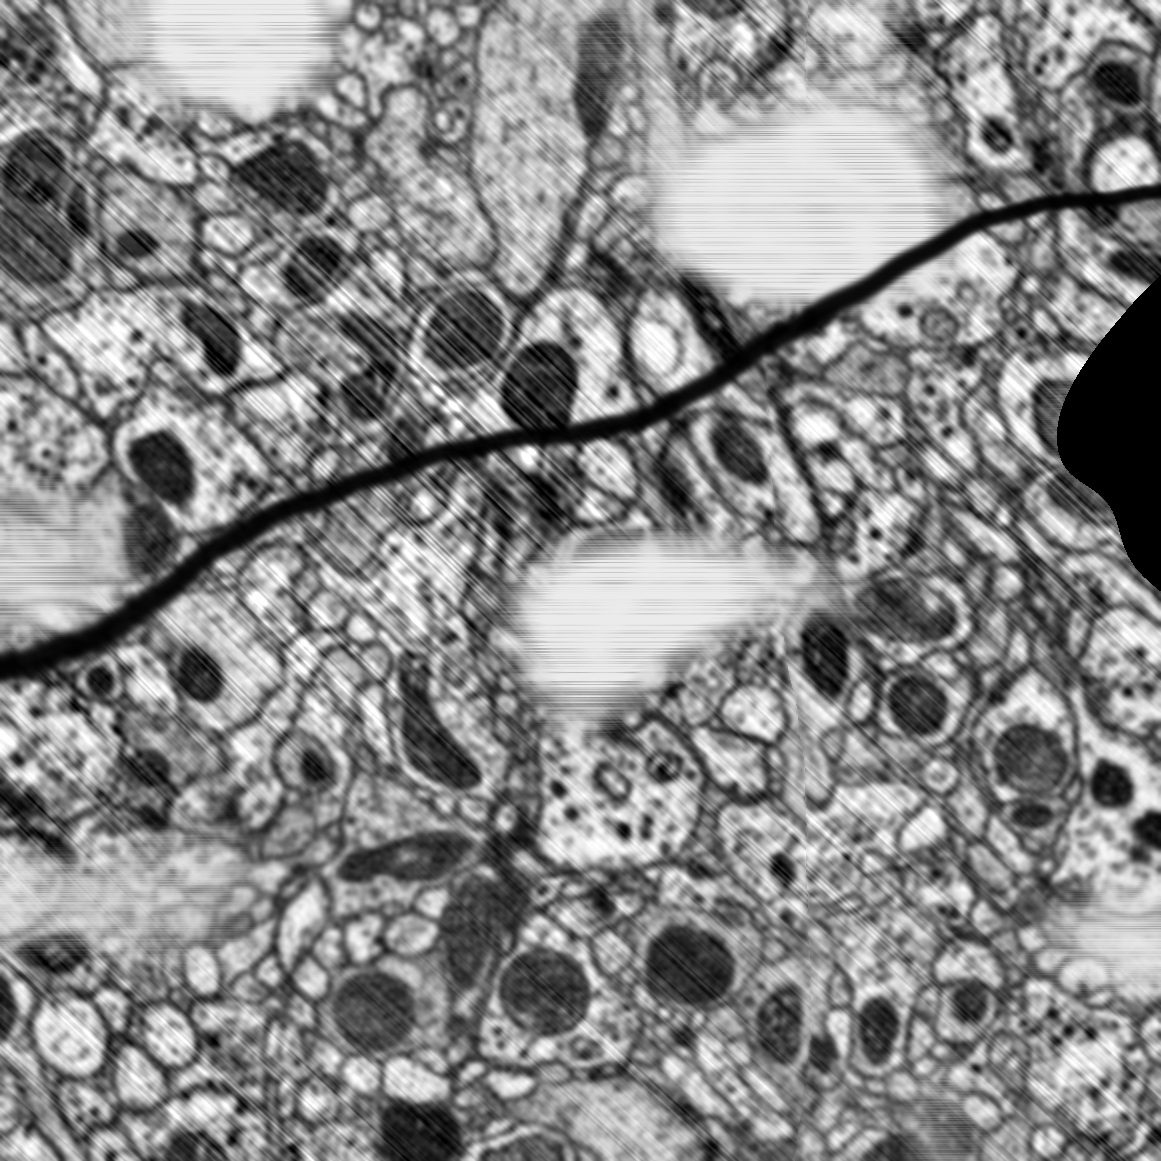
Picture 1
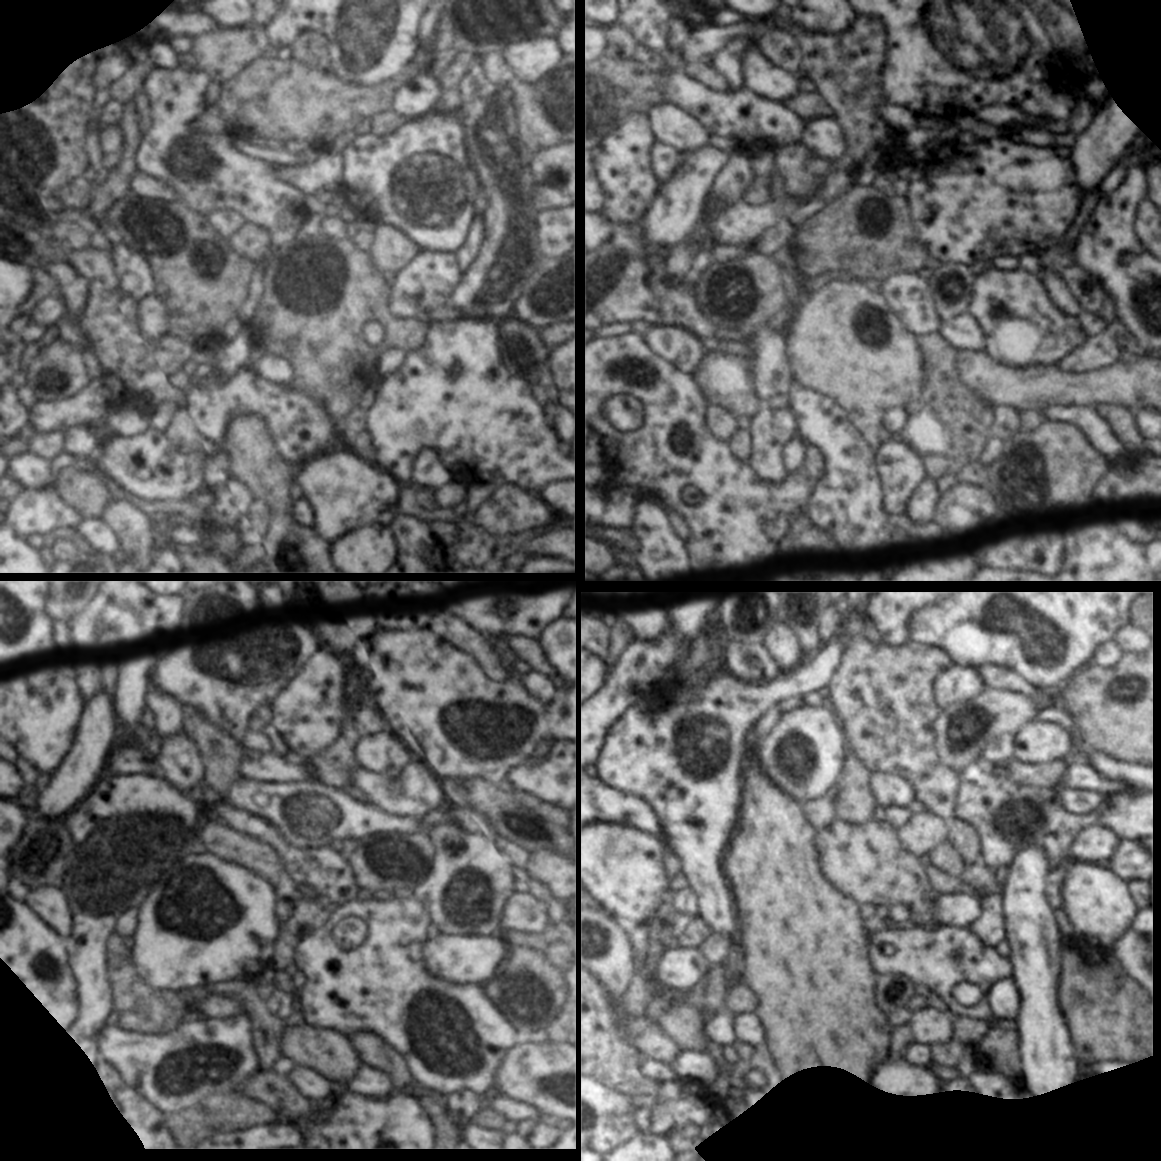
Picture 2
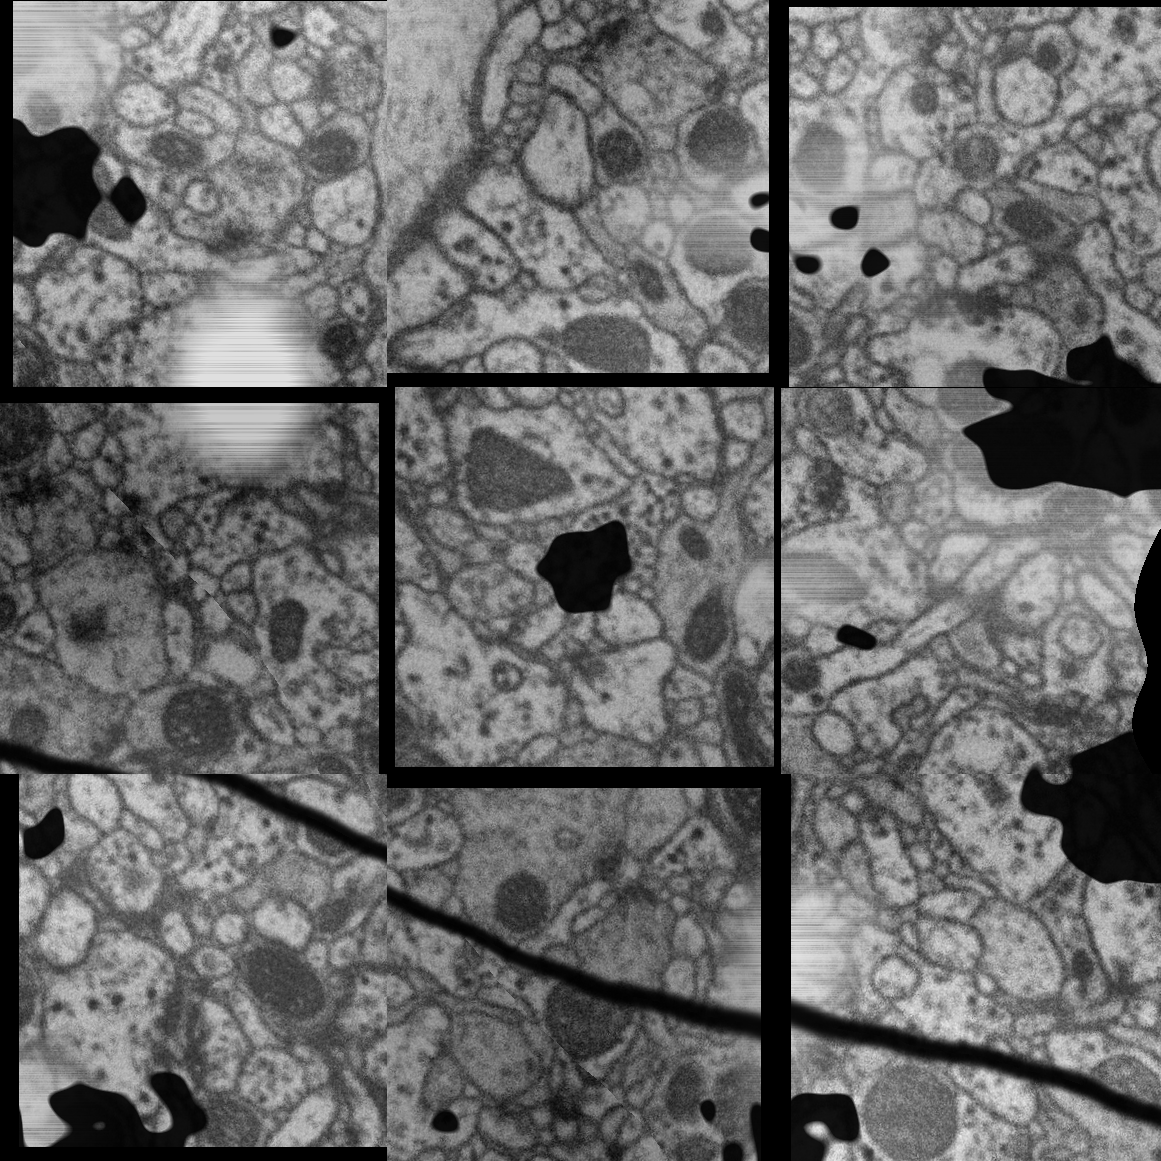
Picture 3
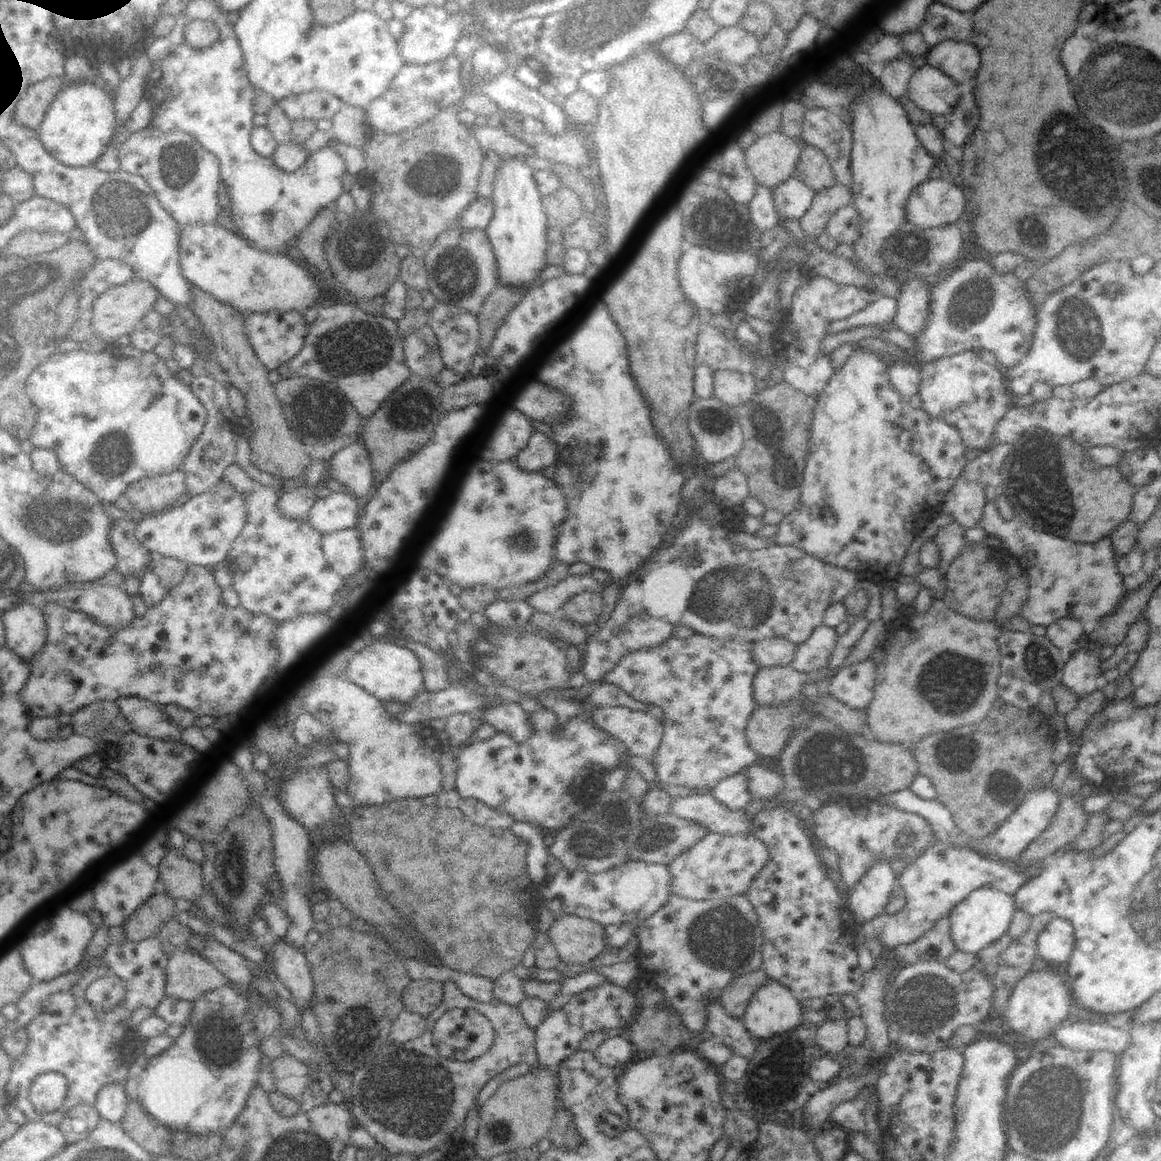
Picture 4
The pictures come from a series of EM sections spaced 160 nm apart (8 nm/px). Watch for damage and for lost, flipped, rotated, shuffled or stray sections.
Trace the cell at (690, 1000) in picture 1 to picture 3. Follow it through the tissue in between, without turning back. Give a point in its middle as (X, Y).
(512, 873)

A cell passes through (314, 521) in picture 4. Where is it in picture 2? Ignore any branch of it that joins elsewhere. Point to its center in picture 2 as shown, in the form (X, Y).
(380, 749)

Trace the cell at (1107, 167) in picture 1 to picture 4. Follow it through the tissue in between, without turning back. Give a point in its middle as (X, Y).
(80, 123)

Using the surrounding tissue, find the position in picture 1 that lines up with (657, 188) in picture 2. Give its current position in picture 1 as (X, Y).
(340, 904)

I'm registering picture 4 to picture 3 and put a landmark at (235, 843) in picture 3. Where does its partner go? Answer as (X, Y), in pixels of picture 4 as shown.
(822, 960)

